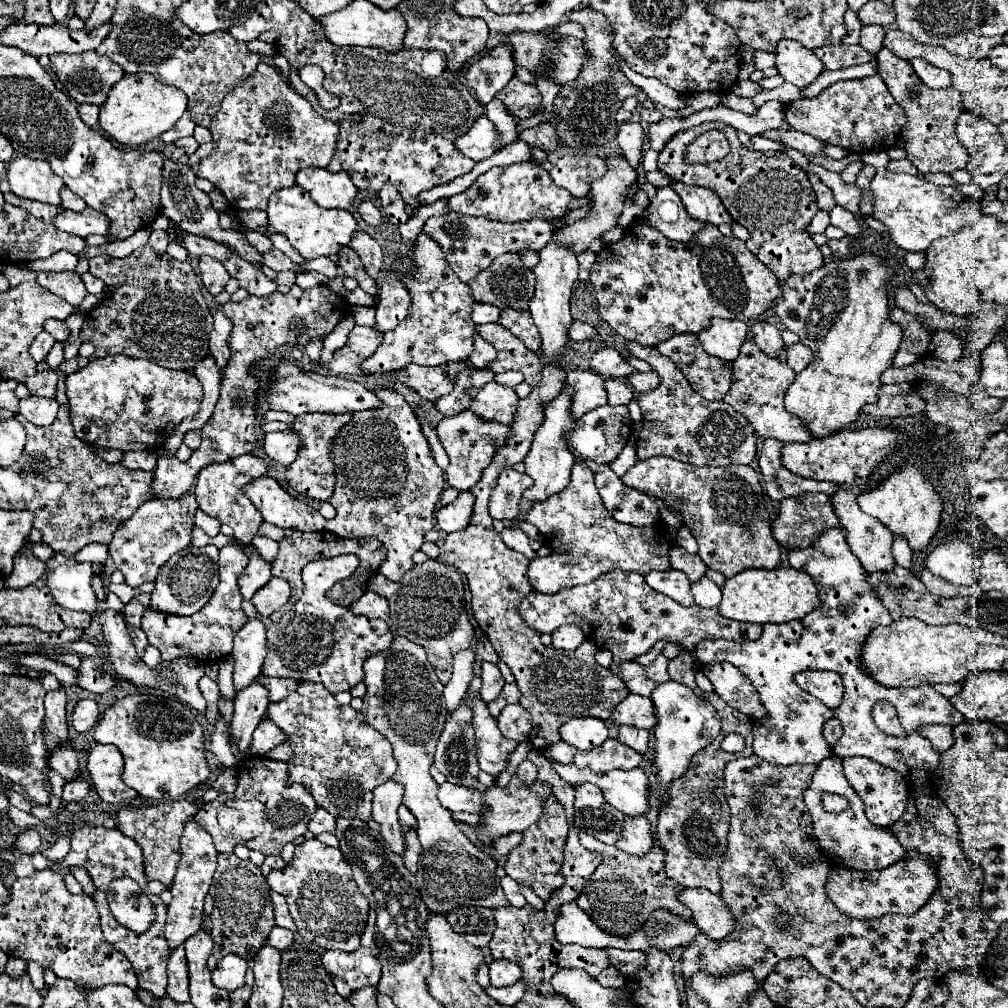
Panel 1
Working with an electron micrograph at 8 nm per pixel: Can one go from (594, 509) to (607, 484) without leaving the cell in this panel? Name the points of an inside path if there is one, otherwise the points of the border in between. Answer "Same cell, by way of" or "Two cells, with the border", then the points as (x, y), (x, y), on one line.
Two cells, with the border (584, 461), (584, 464), (594, 473), (595, 485), (604, 506), (606, 506), (610, 514), (618, 522), (641, 527), (656, 527), (662, 522)

